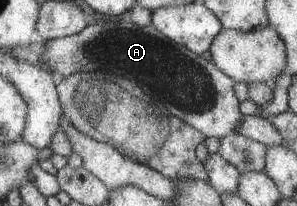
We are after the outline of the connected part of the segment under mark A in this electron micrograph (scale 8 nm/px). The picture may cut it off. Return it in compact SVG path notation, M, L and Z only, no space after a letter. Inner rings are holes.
M121 16L119 22L97 21L87 26L81 32L53 40L44 41L45 54L43 54L43 68L51 74L59 73L64 78L79 74L79 72L104 72L113 74L119 78L129 79L135 82L135 86L142 90L153 102L161 103L163 108L185 124L200 132L204 137L213 136L221 138L229 132L233 132L241 122L239 112L240 102L233 94L234 80L223 74L210 61L201 55L187 50L185 46L175 44L168 37L164 37L153 25L137 26L133 21L125 22L125 16Z

